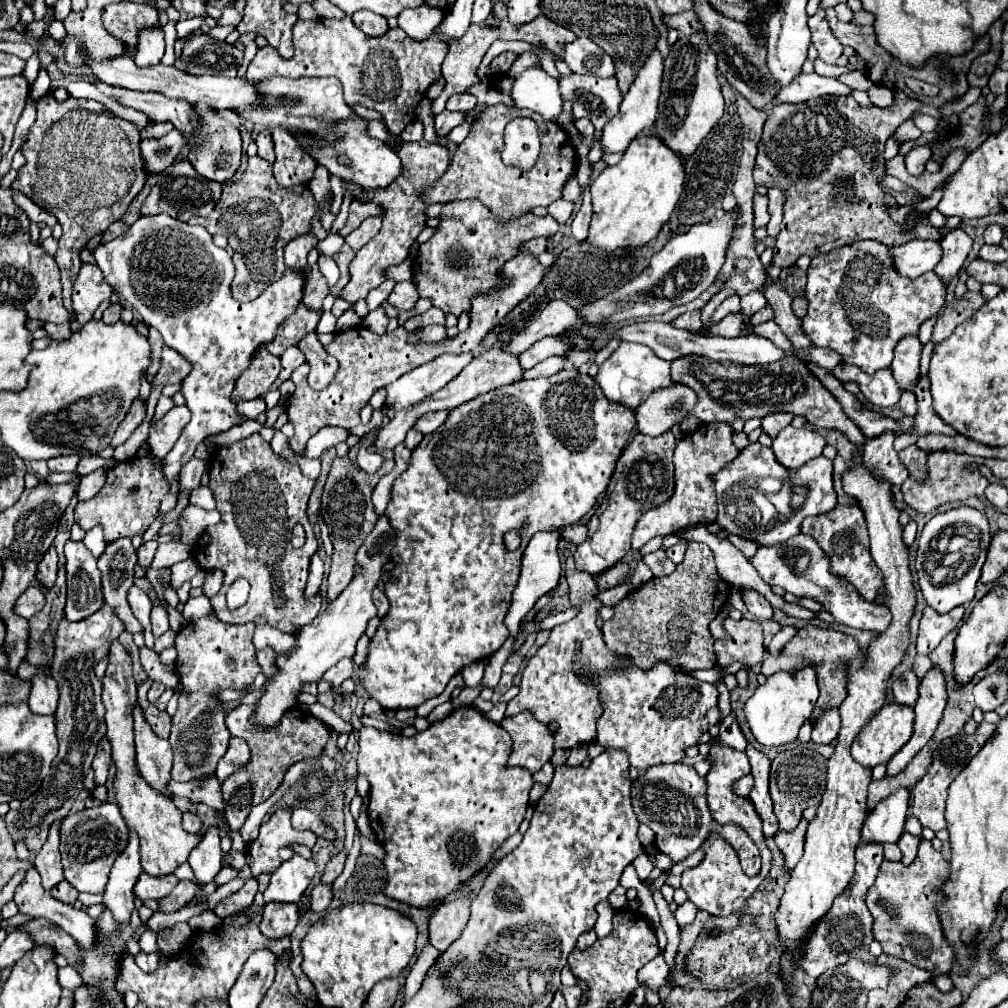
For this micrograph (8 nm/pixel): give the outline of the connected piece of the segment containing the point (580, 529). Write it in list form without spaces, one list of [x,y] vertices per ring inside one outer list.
[[[569,525],[561,531],[561,539],[569,541],[569,543],[581,543],[587,537],[587,527],[585,525]]]

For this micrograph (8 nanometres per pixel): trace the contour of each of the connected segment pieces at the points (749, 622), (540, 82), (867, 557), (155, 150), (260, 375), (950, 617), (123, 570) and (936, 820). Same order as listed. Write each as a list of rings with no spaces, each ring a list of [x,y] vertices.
[[[725,619],[723,627],[725,627],[729,639],[715,641],[717,663],[721,667],[729,667],[735,661],[753,667],[763,661],[763,655],[765,655],[763,631],[757,621],[753,621],[753,619],[739,619],[739,621]]]
[[[531,67],[519,75],[511,97],[515,101],[515,107],[531,109],[549,121],[557,121],[563,105],[563,99],[557,91],[557,79],[547,75],[541,67]]]
[[[837,505],[829,513],[805,519],[803,533],[813,535],[817,539],[817,543],[821,543],[821,547],[829,553],[833,569],[837,571],[837,575],[843,575],[849,583],[853,583],[855,589],[867,601],[875,599],[875,595],[883,587],[883,575],[881,575],[879,567],[875,567],[875,561],[871,559],[867,523],[865,523],[863,511],[857,505]]]
[[[173,129],[165,137],[159,139],[141,139],[141,157],[143,157],[143,167],[147,175],[159,175],[163,169],[173,165],[181,153],[181,149],[187,145],[187,137]]]
[[[261,347],[261,351],[257,351],[257,359],[253,359],[253,367],[249,367],[249,371],[245,371],[241,379],[237,379],[237,387],[233,389],[231,399],[239,403],[263,397],[273,385],[273,381],[279,377],[279,371],[281,359]]]
[[[925,607],[923,617],[921,617],[921,625],[919,625],[917,653],[929,655],[941,643],[941,639],[963,621],[963,613],[965,613],[963,607],[957,607],[945,615],[939,615],[931,607]]]
[[[129,537],[115,539],[105,547],[105,551],[99,557],[99,571],[103,581],[103,595],[105,603],[115,607],[117,615],[121,615],[121,621],[125,623],[125,629],[129,633],[141,633],[143,627],[135,619],[135,615],[129,609],[127,603],[127,591],[133,585],[133,565],[135,565],[135,547]]]
[[[983,721],[983,723],[979,723],[979,727],[977,727],[977,731],[973,735],[959,733],[959,735],[955,735],[951,739],[943,739],[939,743],[939,747],[933,751],[931,765],[929,765],[925,777],[913,787],[913,791],[911,791],[911,805],[909,805],[909,815],[917,817],[923,827],[929,827],[933,831],[941,831],[941,829],[947,827],[947,821],[945,821],[947,787],[965,769],[965,765],[973,759],[973,755],[977,755],[977,751],[985,745],[985,741],[993,735],[993,731],[995,731],[995,725]]]

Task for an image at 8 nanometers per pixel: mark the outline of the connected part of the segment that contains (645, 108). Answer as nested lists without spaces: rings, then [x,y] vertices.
[[[655,49],[647,63],[643,65],[643,69],[637,73],[629,93],[623,97],[621,105],[619,105],[619,113],[603,127],[601,137],[599,137],[599,145],[603,155],[611,155],[611,153],[623,153],[629,143],[647,127],[651,127],[657,119],[657,99],[659,99],[659,87],[661,87],[661,75],[663,75],[663,57],[661,53]]]

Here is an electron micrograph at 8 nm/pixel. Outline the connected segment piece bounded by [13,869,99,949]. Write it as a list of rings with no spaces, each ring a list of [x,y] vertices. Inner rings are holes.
[[[29,869],[29,871],[27,871],[27,875],[25,875],[23,883],[17,887],[13,899],[15,899],[15,903],[17,903],[17,907],[19,907],[21,913],[31,915],[31,917],[45,917],[45,919],[49,919],[51,923],[55,923],[55,925],[59,925],[61,929],[65,929],[81,947],[93,949],[93,947],[97,945],[97,935],[99,935],[97,921],[91,919],[91,917],[85,913],[85,909],[75,909],[73,905],[67,905],[67,903],[61,903],[61,901],[53,899],[53,895],[51,895],[47,889],[43,889],[41,877],[37,875],[35,869]]]

